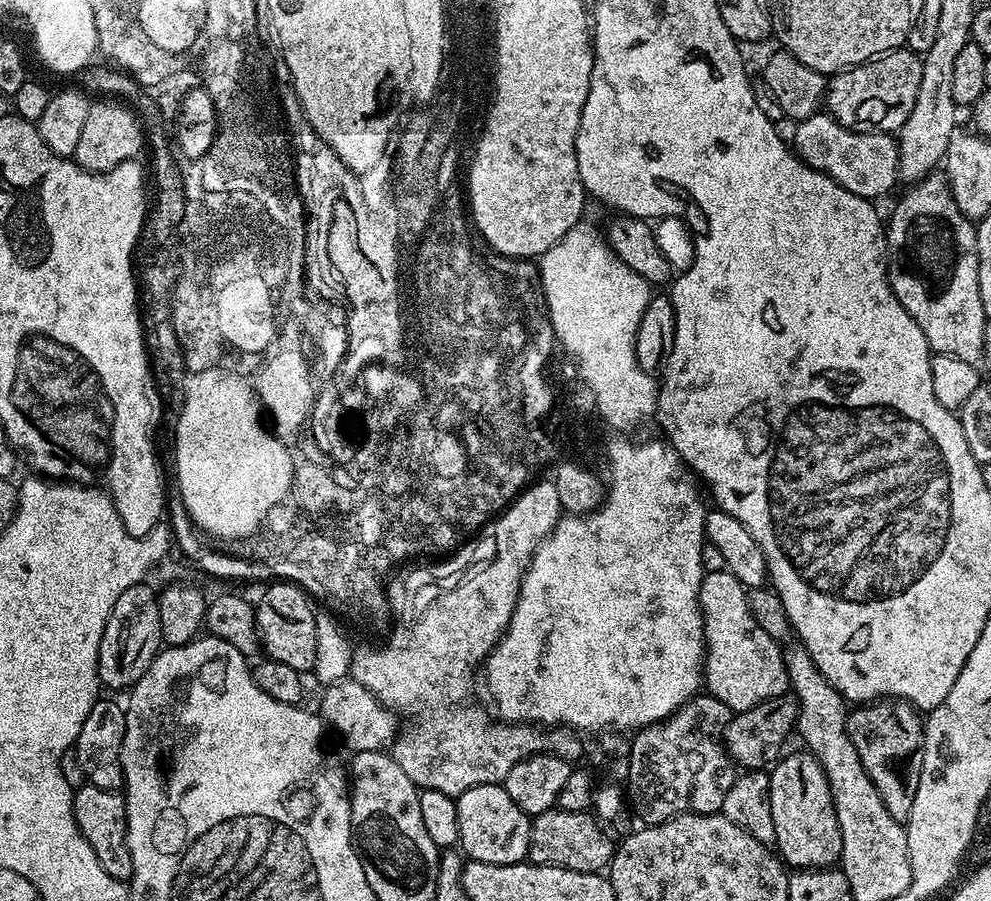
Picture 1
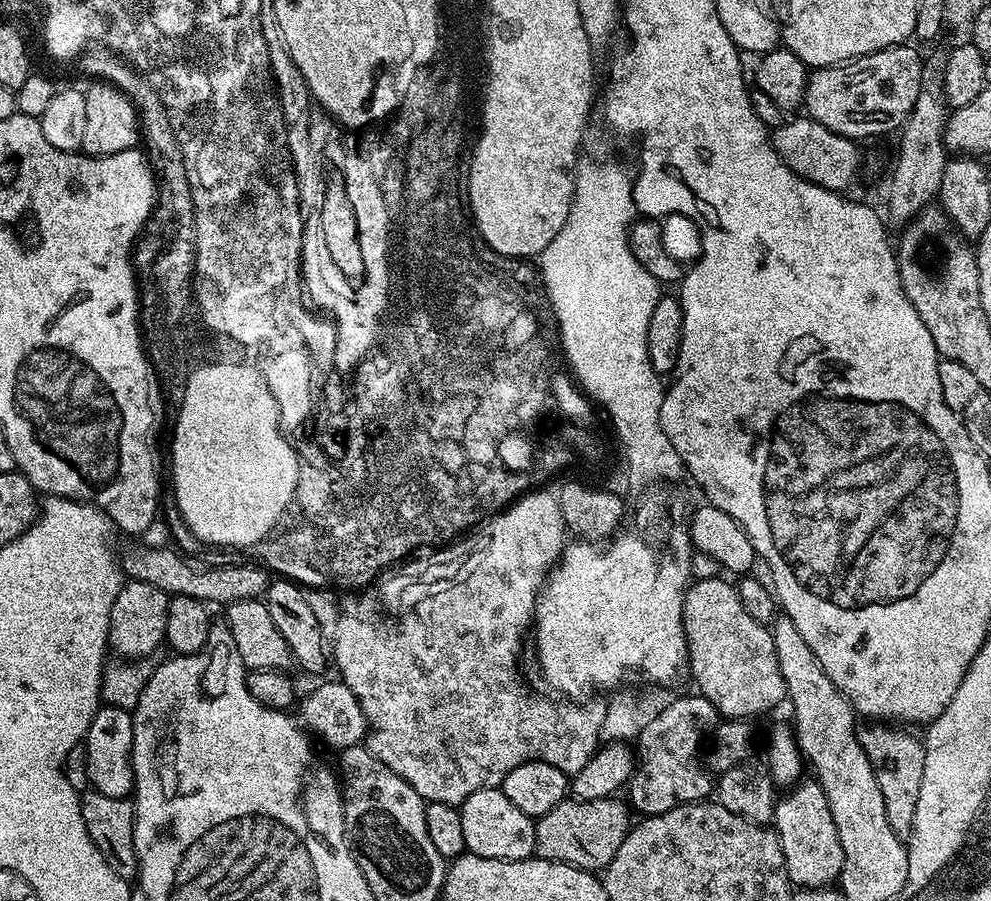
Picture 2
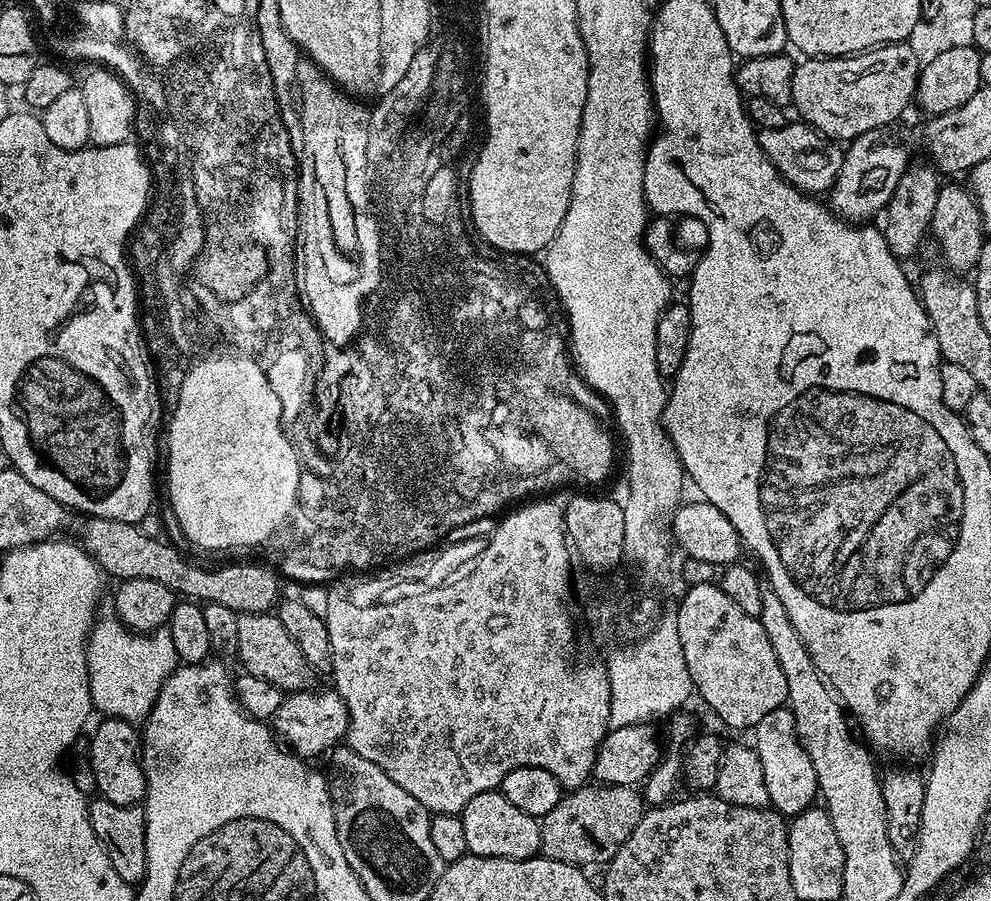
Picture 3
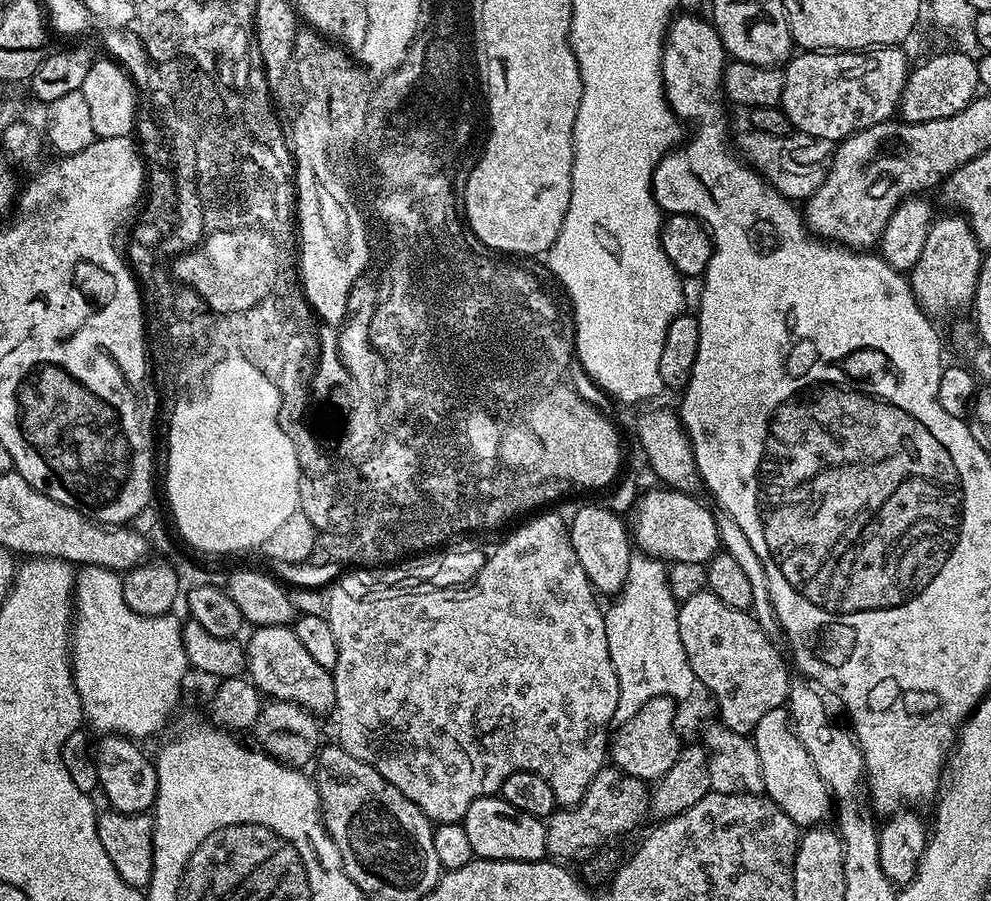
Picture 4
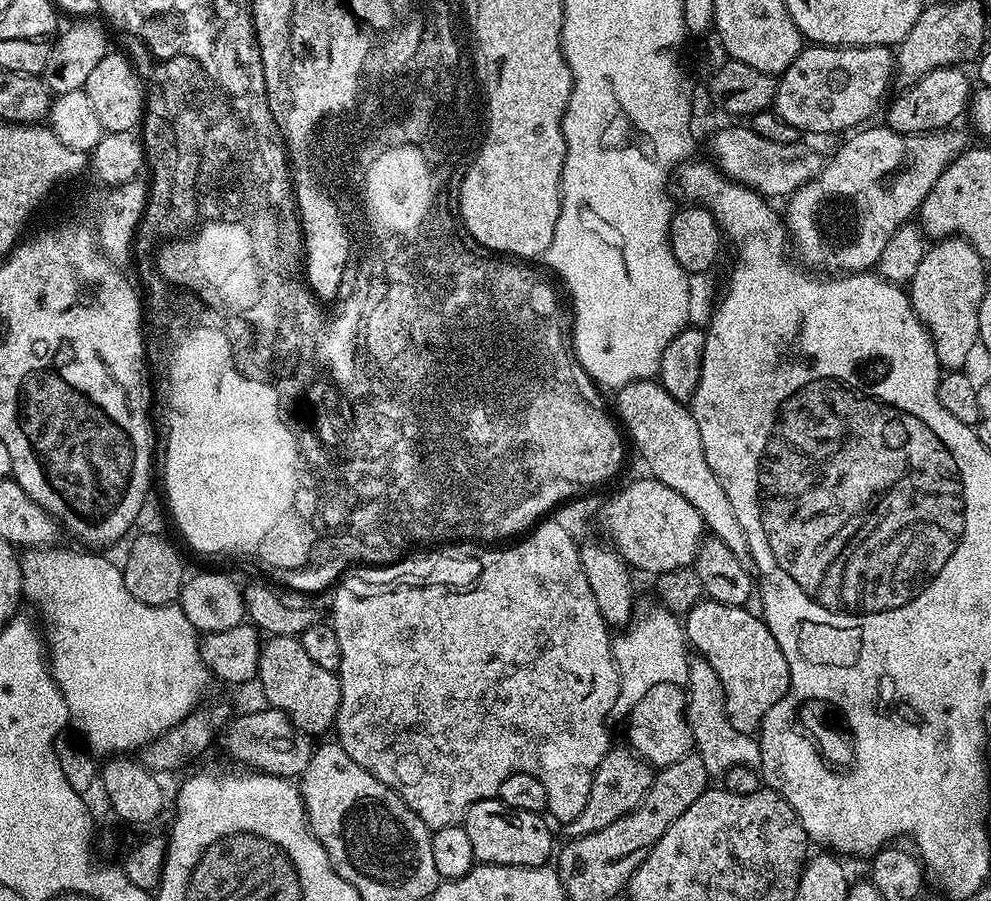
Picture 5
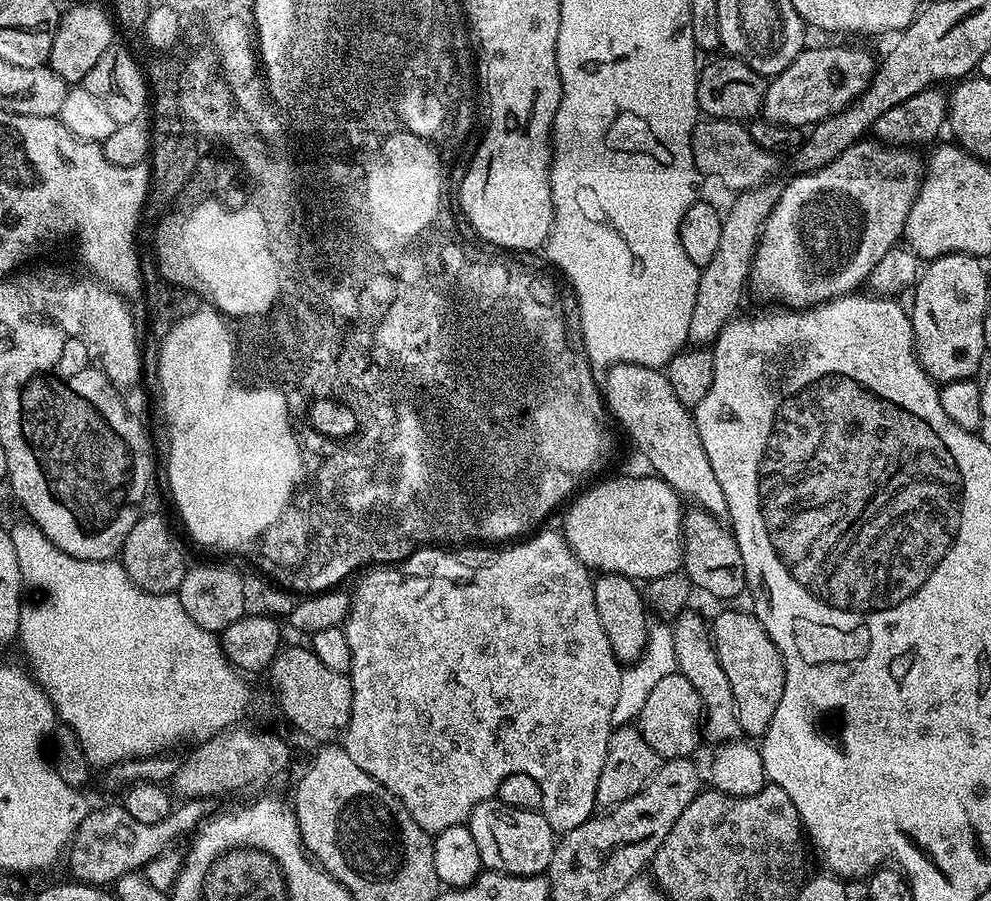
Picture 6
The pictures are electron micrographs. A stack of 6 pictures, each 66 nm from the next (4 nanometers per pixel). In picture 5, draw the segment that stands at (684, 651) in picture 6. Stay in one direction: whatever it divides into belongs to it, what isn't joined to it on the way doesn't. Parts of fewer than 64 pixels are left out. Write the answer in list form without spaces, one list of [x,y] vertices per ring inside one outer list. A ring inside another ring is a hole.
[[[699,654],[688,657],[688,682],[686,685],[688,698],[688,725],[692,731],[692,742],[695,755],[702,758],[709,777],[727,777],[733,768],[751,770],[760,767],[760,742],[755,735],[739,732],[730,726],[730,718],[726,714],[726,694],[722,690],[722,682],[718,682],[718,674],[714,674],[714,666],[706,662]]]

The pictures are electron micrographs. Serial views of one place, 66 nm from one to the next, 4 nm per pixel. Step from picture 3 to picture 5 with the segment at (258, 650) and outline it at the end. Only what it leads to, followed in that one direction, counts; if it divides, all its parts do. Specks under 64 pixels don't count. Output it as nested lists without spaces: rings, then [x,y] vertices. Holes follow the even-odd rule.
[[[268,636],[260,646],[260,661],[258,662],[258,685],[264,691],[264,696],[271,707],[277,708],[294,722],[299,732],[309,738],[316,738],[319,732],[324,732],[336,723],[336,715],[340,709],[340,677],[335,672],[326,670],[306,655],[302,642],[294,636]]]

